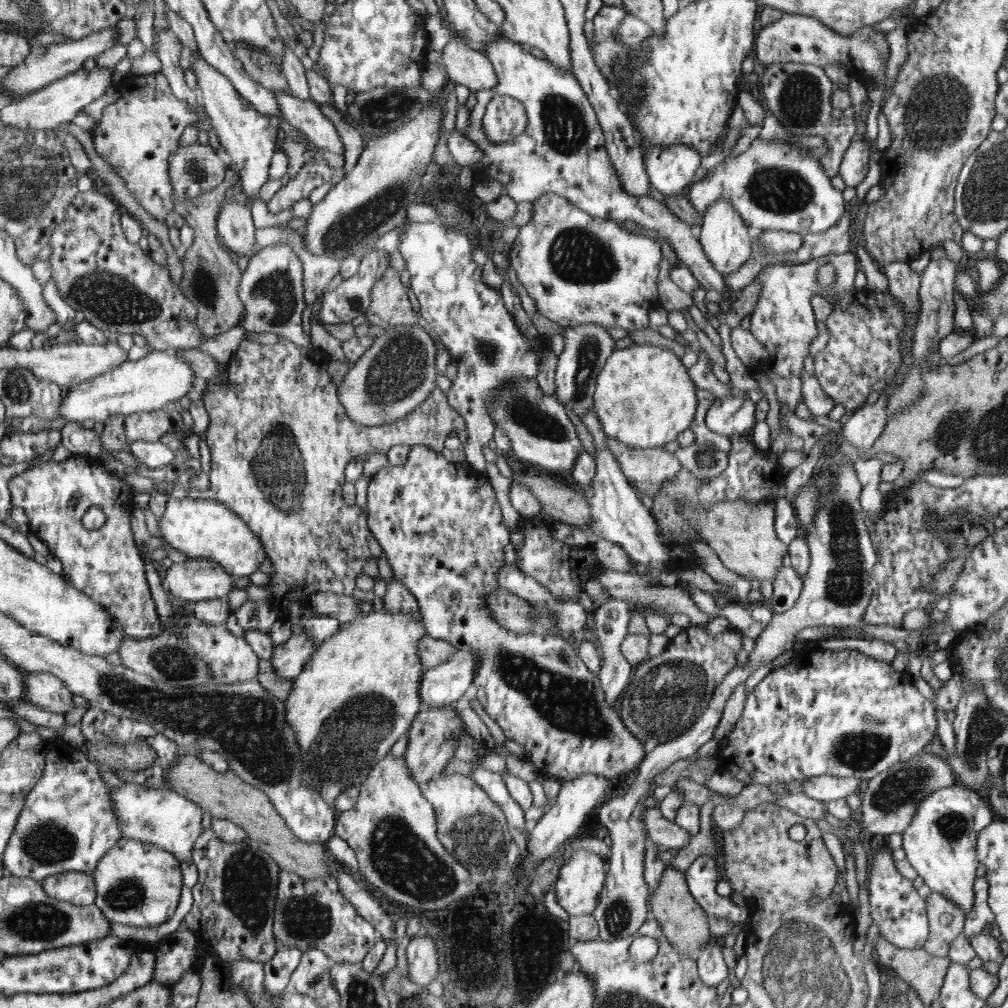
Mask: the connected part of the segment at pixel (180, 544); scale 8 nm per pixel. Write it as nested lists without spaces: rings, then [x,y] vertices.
[[[170,496],[164,515],[158,520],[158,528],[170,548],[190,559],[216,562],[230,576],[248,577],[266,558],[264,551],[267,548],[260,542],[259,536],[236,512],[214,500],[187,496],[179,500]]]

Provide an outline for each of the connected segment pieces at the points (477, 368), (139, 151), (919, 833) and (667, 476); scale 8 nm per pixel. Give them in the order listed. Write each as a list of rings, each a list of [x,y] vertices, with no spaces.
[[[412,222],[399,228],[399,252],[406,261],[406,276],[409,288],[412,289],[414,301],[419,312],[428,324],[437,331],[441,343],[457,366],[456,378],[447,392],[446,398],[450,406],[460,413],[468,431],[468,440],[462,445],[466,455],[465,464],[474,466],[485,475],[487,460],[482,450],[493,440],[495,422],[492,418],[490,399],[500,392],[500,385],[506,381],[526,377],[536,379],[539,366],[540,342],[532,342],[524,338],[520,332],[519,322],[511,311],[504,308],[504,300],[498,289],[488,288],[482,278],[483,268],[472,259],[472,251],[476,245],[467,234],[457,230],[449,230],[437,222]]]
[[[162,72],[133,77],[128,86],[119,88],[120,99],[102,112],[99,124],[92,130],[93,144],[96,152],[103,160],[108,160],[114,172],[124,180],[138,204],[158,221],[164,221],[175,210],[168,158],[178,150],[188,124],[208,121],[209,117],[201,117],[201,106],[196,112],[190,112],[188,105],[172,92],[167,76]]]
[[[954,784],[936,789],[922,799],[916,815],[902,833],[908,862],[916,869],[931,891],[938,891],[969,913],[974,903],[974,880],[978,870],[976,845],[978,833],[995,819],[984,791]]]
[[[607,437],[605,442],[615,454],[622,473],[636,489],[640,497],[646,492],[652,500],[659,495],[663,484],[674,479],[682,472],[678,458],[667,452],[664,447],[636,449],[626,447]]]

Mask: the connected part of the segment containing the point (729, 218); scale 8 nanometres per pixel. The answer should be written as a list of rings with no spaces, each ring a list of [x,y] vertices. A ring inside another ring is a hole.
[[[730,199],[716,201],[716,204],[712,204],[711,208],[708,208],[700,232],[696,235],[703,243],[703,249],[714,265],[714,269],[718,269],[724,277],[744,266],[752,253],[752,231],[740,213],[734,209]]]

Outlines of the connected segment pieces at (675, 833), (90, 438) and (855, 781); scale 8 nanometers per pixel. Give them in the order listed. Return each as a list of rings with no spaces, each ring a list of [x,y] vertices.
[[[646,806],[644,809],[644,830],[649,843],[656,843],[664,848],[680,849],[690,842],[692,835],[680,828],[675,821],[664,818],[660,809]]]
[[[68,422],[62,428],[62,445],[72,454],[84,454],[97,458],[103,455],[100,438],[94,430],[86,430],[82,422]]]
[[[816,775],[804,781],[803,793],[825,804],[834,799],[844,799],[848,795],[864,788],[860,778],[833,777],[832,775]]]

